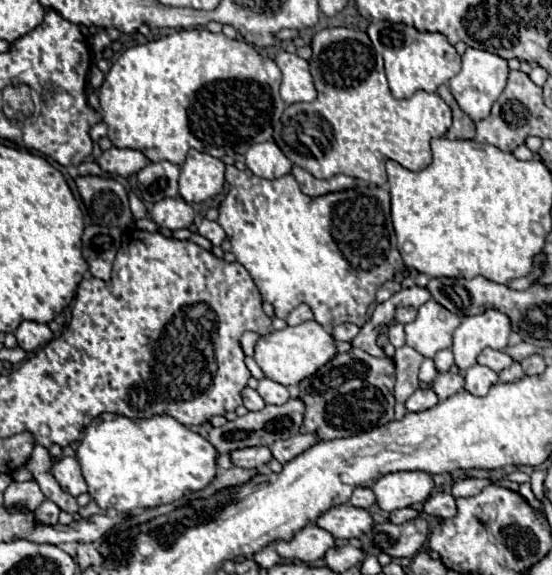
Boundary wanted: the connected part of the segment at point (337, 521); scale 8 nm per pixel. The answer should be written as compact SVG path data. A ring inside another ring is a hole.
M335 505L325 511L317 521L317 527L329 531L337 539L353 539L365 535L373 525L373 519L367 509L359 509L353 505Z

